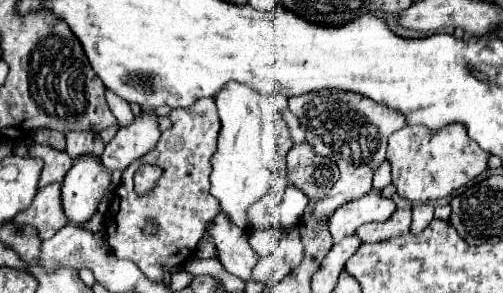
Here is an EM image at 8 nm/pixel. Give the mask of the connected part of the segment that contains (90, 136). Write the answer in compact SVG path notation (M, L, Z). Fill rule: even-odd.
M68 131L64 133L64 137L66 137L66 153L72 159L90 151L100 157L100 153L104 151L104 143L98 131Z

